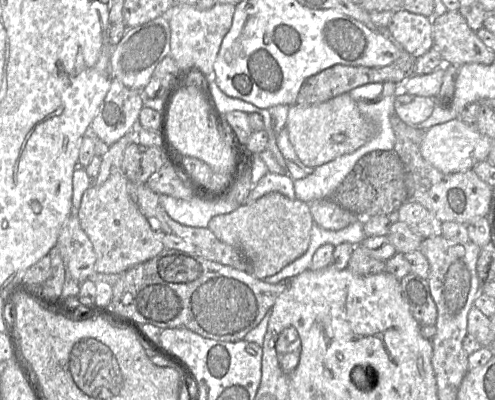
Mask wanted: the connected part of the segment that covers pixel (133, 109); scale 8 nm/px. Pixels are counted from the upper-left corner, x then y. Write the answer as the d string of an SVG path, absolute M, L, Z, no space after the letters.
M112 80L98 113L92 120L92 132L108 146L135 128L144 101L140 90L124 86Z

